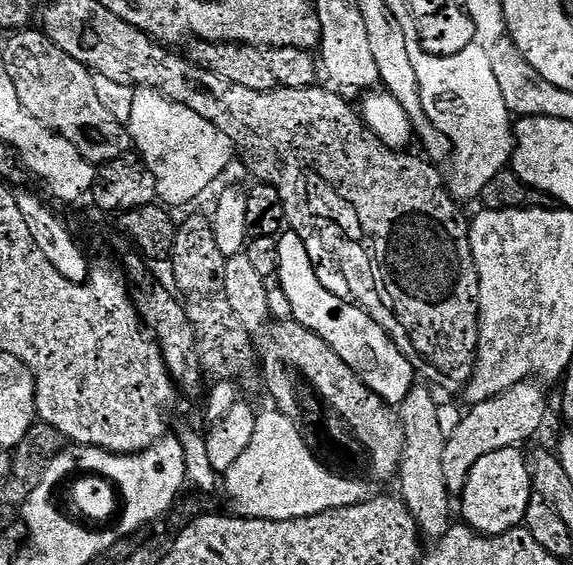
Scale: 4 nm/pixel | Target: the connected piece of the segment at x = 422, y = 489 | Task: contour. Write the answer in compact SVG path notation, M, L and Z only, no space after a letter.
M414 386L407 398L399 405L399 415L403 428L403 450L401 465L397 468L395 484L401 487L399 498L417 523L417 531L422 537L436 542L451 527L449 520L449 499L451 493L443 478L443 450L447 439L446 429L441 429L437 417L437 404L427 389Z

